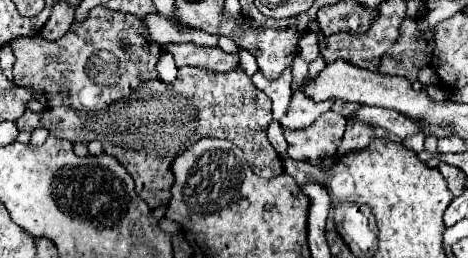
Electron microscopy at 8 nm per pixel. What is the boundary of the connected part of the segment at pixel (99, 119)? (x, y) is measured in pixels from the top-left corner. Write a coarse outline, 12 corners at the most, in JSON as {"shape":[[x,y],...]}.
{"shape":[[179,68],[105,110],[27,110],[19,132],[99,140],[149,208],[171,162],[227,138],[263,178],[271,100],[243,68]]}

